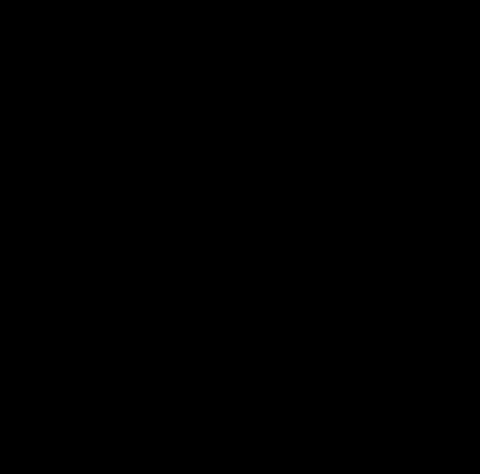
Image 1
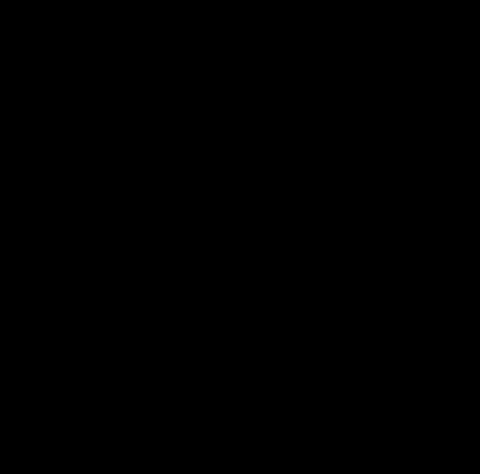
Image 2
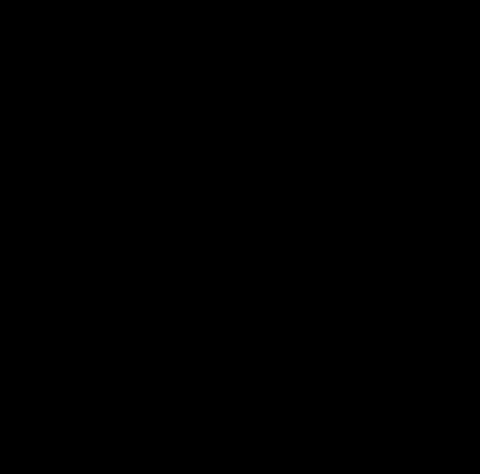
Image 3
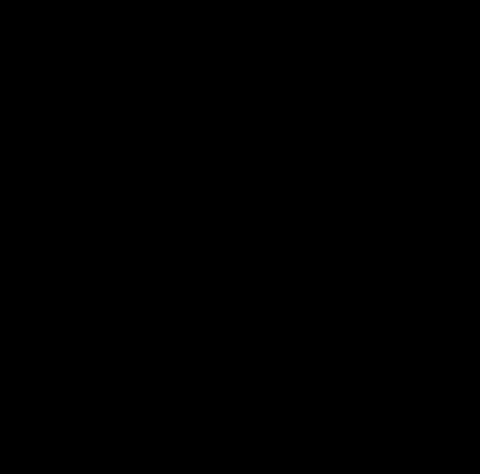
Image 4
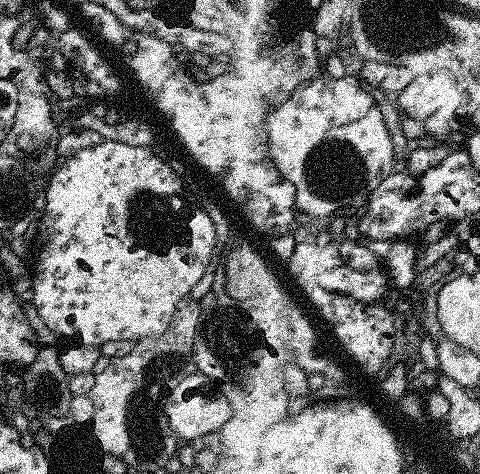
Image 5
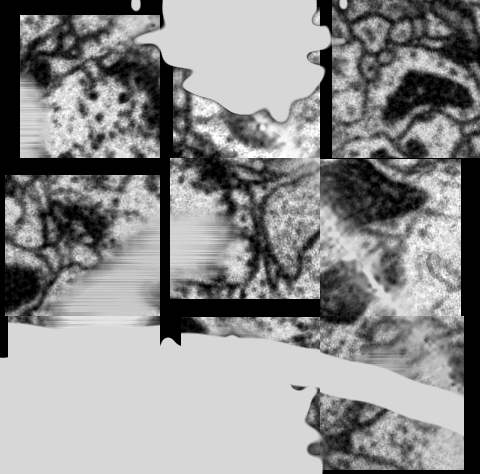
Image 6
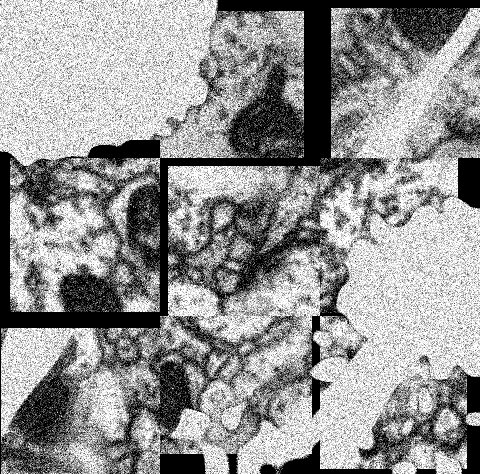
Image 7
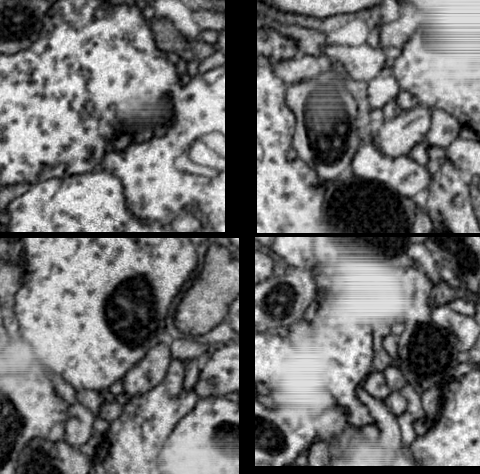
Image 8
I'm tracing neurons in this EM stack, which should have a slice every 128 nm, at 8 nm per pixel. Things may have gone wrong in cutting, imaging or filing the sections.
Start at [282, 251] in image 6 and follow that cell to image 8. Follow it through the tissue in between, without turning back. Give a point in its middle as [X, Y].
[205, 304]

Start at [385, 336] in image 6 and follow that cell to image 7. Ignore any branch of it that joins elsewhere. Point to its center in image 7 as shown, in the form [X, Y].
[224, 214]

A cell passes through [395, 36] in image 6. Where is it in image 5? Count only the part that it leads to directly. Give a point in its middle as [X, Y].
[79, 384]

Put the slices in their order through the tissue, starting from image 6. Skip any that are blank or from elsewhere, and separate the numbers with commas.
6, 5, 7, 8

